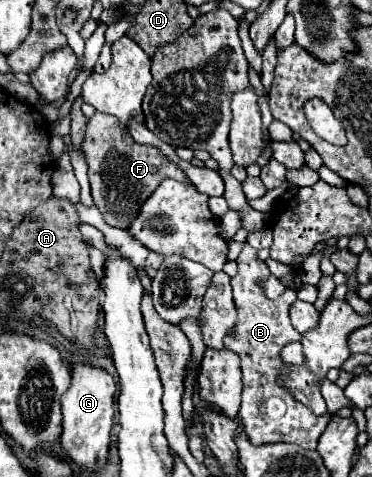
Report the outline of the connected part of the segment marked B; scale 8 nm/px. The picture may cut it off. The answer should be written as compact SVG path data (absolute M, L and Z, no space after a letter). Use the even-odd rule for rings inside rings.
M250 245L242 247L238 255L238 275L232 279L232 293L234 305L238 311L238 323L234 327L236 335L226 335L226 349L234 351L240 357L240 371L242 371L242 407L238 413L238 423L250 437L254 445L266 443L296 443L304 449L316 449L320 435L324 433L330 415L314 415L296 399L282 399L286 403L286 411L280 419L272 419L266 409L266 401L270 397L278 397L278 377L286 363L282 361L280 353L286 343L302 341L302 335L290 323L290 305L297 299L297 293L287 288L278 299L266 299L264 291L256 285L256 281L264 275L270 275L264 261L256 259L256 249Z

